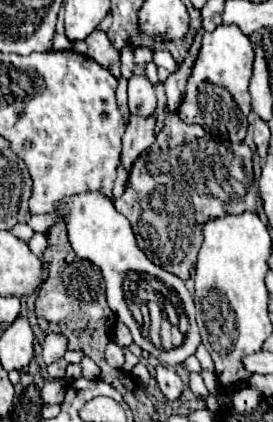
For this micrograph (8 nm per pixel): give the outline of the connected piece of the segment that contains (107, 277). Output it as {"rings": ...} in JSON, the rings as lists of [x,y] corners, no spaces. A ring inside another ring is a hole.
{"rings":[[[85,192],[85,194],[79,194],[79,196],[67,198],[67,200],[65,200],[55,212],[51,212],[51,214],[31,216],[27,224],[29,224],[35,232],[45,232],[45,230],[49,230],[49,228],[55,224],[55,220],[57,220],[59,216],[65,216],[65,220],[67,220],[69,242],[71,242],[75,254],[77,254],[79,258],[87,258],[89,262],[93,262],[93,264],[101,270],[103,280],[105,280],[105,286],[107,286],[105,290],[107,290],[109,308],[111,308],[111,310],[115,312],[115,316],[131,330],[133,342],[135,342],[137,346],[141,346],[143,350],[147,350],[147,352],[149,352],[151,356],[155,356],[157,360],[161,360],[163,364],[171,364],[171,366],[183,364],[183,362],[187,360],[187,356],[195,354],[197,346],[201,344],[201,336],[199,336],[199,328],[197,328],[197,322],[195,322],[195,306],[193,306],[193,298],[191,298],[189,290],[185,288],[185,284],[183,284],[181,278],[177,278],[175,274],[169,274],[167,270],[161,270],[161,266],[153,264],[153,262],[145,256],[145,252],[137,246],[137,242],[135,242],[135,238],[133,238],[133,230],[131,230],[129,220],[127,220],[123,214],[119,214],[119,212],[115,210],[113,202],[111,202],[109,198],[105,198],[101,192]],[[129,272],[139,272],[139,274],[155,276],[155,278],[161,280],[165,286],[169,286],[169,288],[173,288],[173,290],[177,292],[179,300],[183,302],[183,310],[185,310],[187,318],[189,318],[189,324],[191,324],[191,328],[189,328],[189,332],[187,332],[187,336],[185,336],[183,346],[173,348],[173,350],[159,350],[157,346],[153,346],[153,342],[151,342],[149,338],[145,338],[145,336],[141,334],[141,326],[135,322],[135,318],[133,318],[133,314],[131,314],[131,310],[127,308],[125,298],[123,298],[123,280],[127,278]]]}

